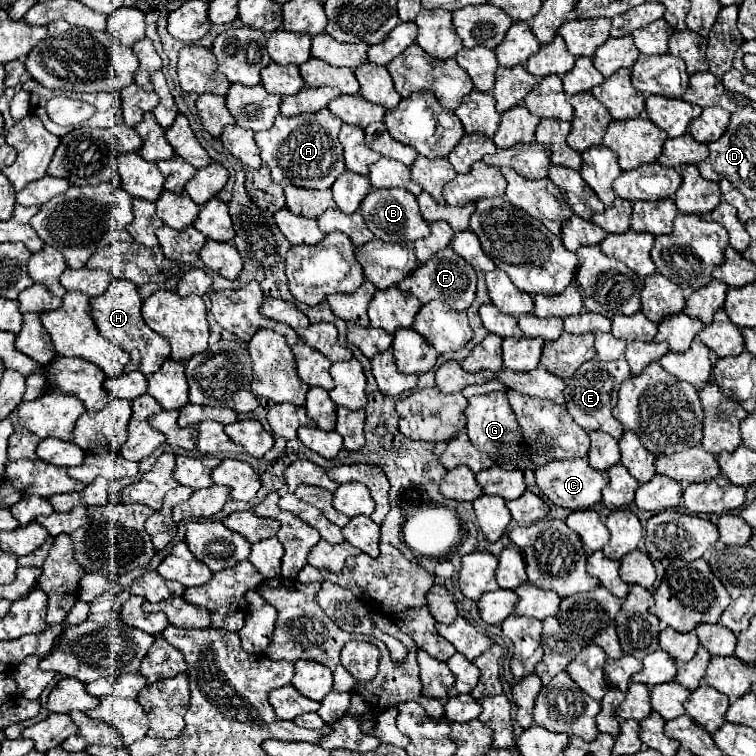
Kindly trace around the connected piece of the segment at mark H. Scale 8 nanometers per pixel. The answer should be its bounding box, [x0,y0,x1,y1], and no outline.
[90,278,170,376]

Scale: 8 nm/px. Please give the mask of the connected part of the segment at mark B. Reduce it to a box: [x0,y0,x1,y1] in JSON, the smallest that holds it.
[360,188,430,242]

